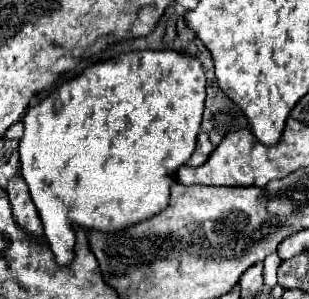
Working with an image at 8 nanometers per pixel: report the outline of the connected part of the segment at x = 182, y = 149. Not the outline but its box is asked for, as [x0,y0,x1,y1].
[20,53,206,267]

